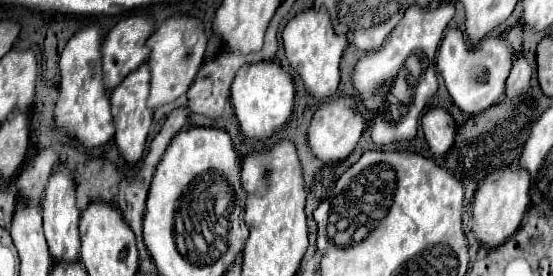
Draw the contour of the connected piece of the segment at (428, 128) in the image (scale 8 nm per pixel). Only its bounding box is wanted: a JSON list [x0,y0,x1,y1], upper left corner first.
[422,109,456,155]

